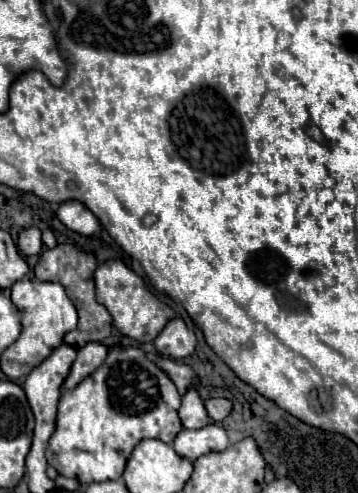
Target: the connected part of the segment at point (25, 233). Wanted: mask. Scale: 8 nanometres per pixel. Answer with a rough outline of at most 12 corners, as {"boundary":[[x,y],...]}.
{"boundary":[[36,226],[18,234],[18,248],[24,256],[42,252],[42,238]]}

